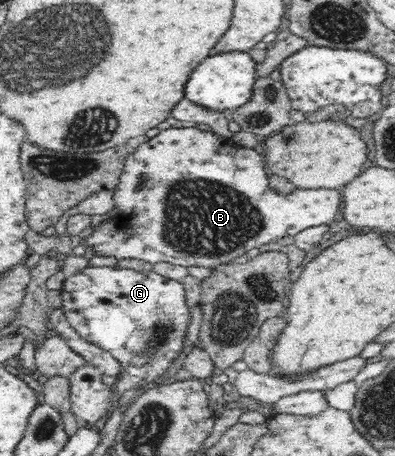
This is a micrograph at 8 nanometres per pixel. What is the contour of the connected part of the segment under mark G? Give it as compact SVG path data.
M89 265L80 272L67 277L63 282L60 291L63 297L63 306L61 309L64 312L67 322L73 327L73 329L75 329L75 332L82 338L85 338L85 341L98 345L101 349L104 349L104 351L107 351L110 355L113 355L113 357L119 359L124 364L124 367L126 368L125 375L117 378L117 383L113 386L113 391L121 393L127 389L131 389L131 387L141 385L143 381L149 383L153 378L161 375L163 371L173 363L173 361L176 361L179 354L182 353L182 347L185 343L184 337L191 321L191 313L186 305L186 293L181 281L175 281L174 279L163 277L163 274L155 273L155 270L134 270L114 266Z

